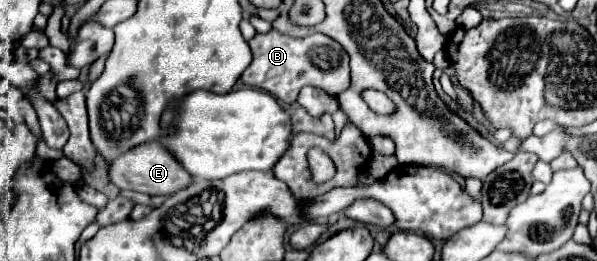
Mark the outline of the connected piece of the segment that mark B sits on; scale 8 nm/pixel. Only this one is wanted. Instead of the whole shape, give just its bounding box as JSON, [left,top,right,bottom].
[242,29,350,103]

